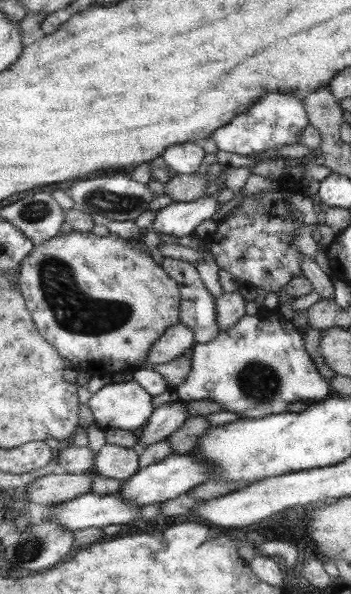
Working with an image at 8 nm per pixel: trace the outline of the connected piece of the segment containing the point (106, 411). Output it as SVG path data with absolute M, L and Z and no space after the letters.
M136 381L108 383L86 403L99 429L135 430L151 414L151 396Z

